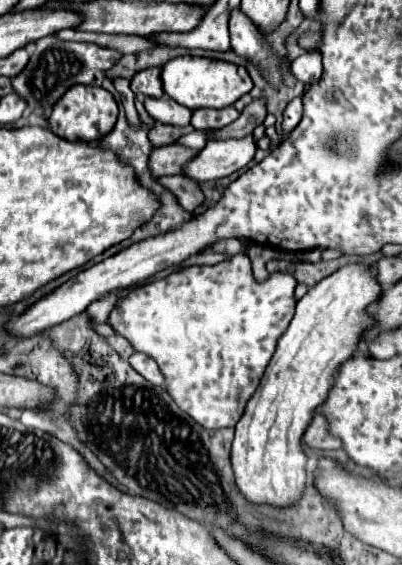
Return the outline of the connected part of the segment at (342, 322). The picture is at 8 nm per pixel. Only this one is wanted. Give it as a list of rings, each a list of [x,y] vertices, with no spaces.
[[[349,264],[317,282],[297,302],[297,312],[287,332],[279,338],[265,376],[235,426],[231,464],[245,500],[275,508],[289,508],[301,502],[307,480],[303,434],[313,420],[313,412],[325,402],[329,388],[335,386],[337,370],[355,354],[361,330],[371,326],[365,308],[379,294],[381,286],[375,282],[371,268]]]

